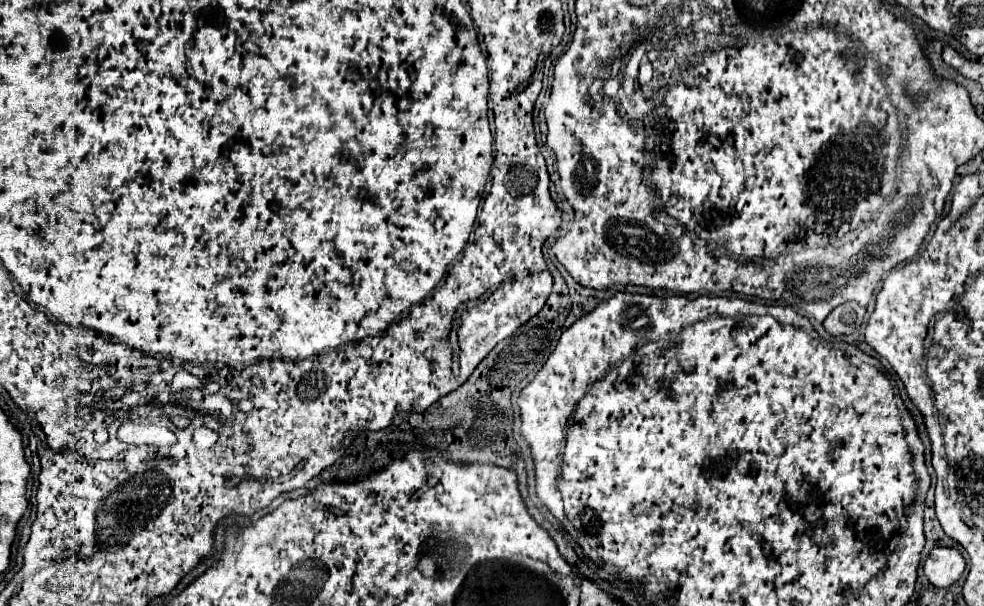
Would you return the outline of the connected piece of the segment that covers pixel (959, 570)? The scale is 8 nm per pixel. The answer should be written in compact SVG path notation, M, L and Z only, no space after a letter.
M936 547L930 551L924 573L934 587L950 587L956 583L966 569L966 561L962 553L954 547Z

